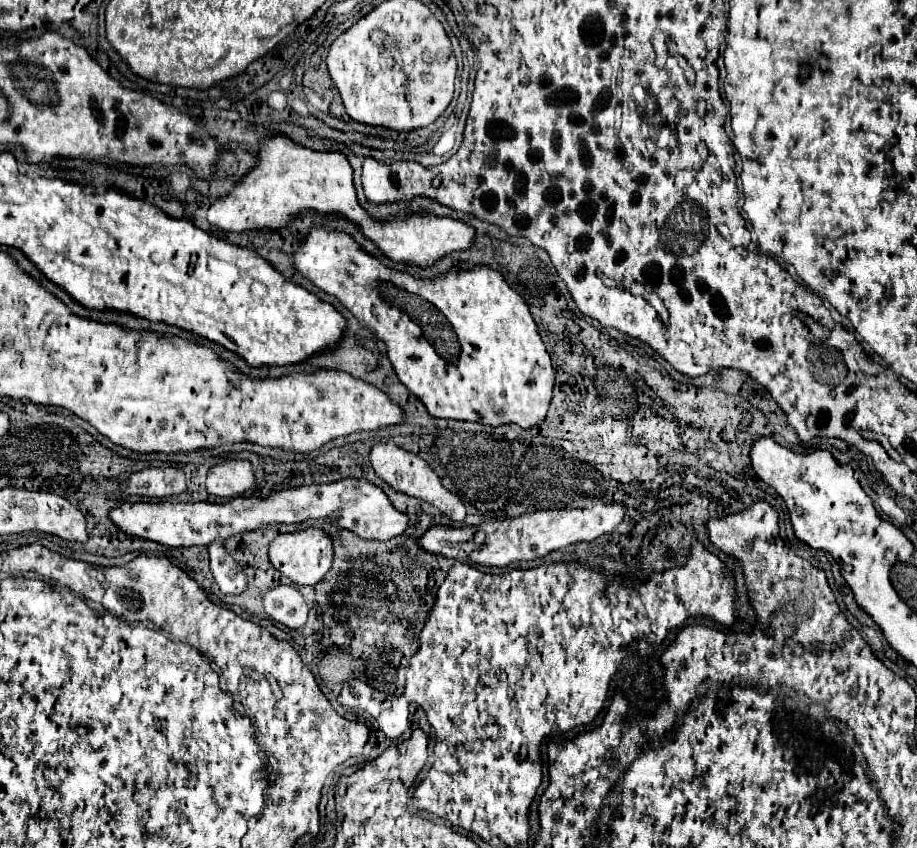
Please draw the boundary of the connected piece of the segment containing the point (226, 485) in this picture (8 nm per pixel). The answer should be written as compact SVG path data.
M224 460L210 468L206 492L218 500L238 498L256 488L254 466L248 460Z

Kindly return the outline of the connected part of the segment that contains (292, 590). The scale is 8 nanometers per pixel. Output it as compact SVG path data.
M294 584L272 588L270 596L264 596L264 610L270 618L288 628L300 628L308 614L308 606Z

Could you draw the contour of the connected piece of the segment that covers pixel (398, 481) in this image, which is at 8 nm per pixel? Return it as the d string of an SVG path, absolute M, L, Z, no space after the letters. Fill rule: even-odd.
M388 442L388 444L376 444L372 448L372 452L370 452L370 464L372 464L376 476L382 478L386 484L390 484L394 490L404 492L404 494L410 494L410 496L416 496L416 498L422 498L422 500L434 504L442 514L446 514L454 522L462 522L464 520L466 510L464 510L464 504L460 502L460 498L454 496L454 494L450 494L440 484L438 474L422 458L418 458L418 456L414 456L414 454L398 448L392 442Z

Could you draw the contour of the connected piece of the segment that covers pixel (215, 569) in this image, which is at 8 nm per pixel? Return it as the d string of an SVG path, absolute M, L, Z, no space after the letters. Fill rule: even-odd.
M216 540L208 545L210 570L222 594L240 594L246 588L246 576L242 566L226 554L223 542Z

